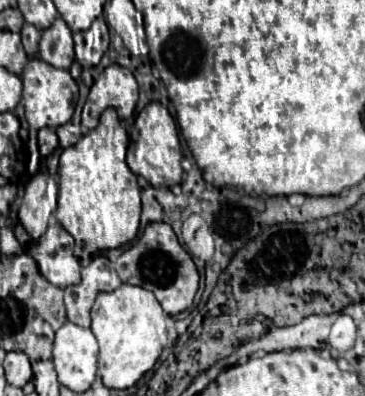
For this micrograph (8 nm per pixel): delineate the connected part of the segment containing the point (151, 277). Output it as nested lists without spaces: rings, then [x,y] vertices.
[[[149,223],[141,239],[135,241],[127,251],[123,251],[121,257],[115,261],[115,269],[123,283],[139,285],[153,291],[163,311],[169,315],[177,315],[191,307],[199,287],[197,267],[191,255],[179,245],[173,229],[167,223]]]

